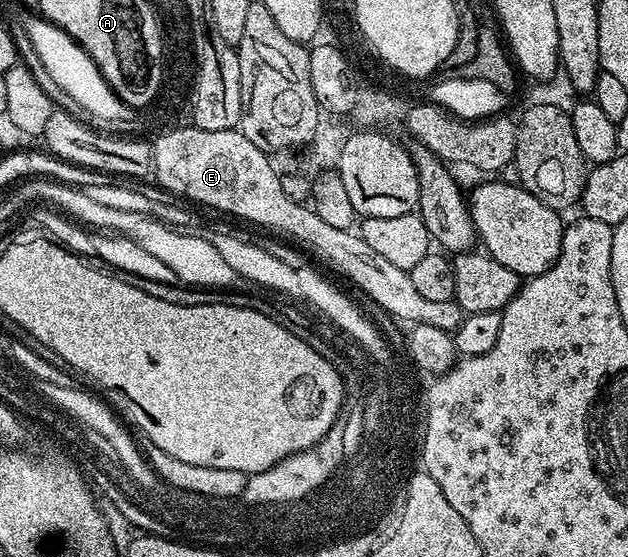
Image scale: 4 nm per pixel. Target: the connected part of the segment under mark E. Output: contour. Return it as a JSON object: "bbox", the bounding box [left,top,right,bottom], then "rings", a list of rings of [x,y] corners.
{"bbox":[151,127,463,334],"rings":[[[182,127],[177,129],[171,129],[162,132],[158,136],[157,142],[152,142],[151,145],[151,173],[152,176],[157,176],[155,179],[156,184],[161,186],[162,189],[167,189],[170,192],[176,194],[178,198],[184,199],[186,202],[195,203],[193,201],[198,201],[201,205],[210,205],[213,209],[218,209],[221,213],[230,213],[233,217],[242,217],[245,221],[250,221],[253,225],[262,225],[265,229],[274,229],[277,233],[282,233],[285,237],[294,237],[301,245],[306,245],[315,256],[321,261],[326,261],[331,268],[337,273],[342,273],[351,284],[357,289],[362,289],[379,308],[385,313],[390,313],[393,317],[398,317],[401,321],[409,321],[412,326],[414,325],[426,325],[427,327],[439,327],[443,331],[447,331],[449,334],[454,333],[459,326],[461,326],[461,318],[463,316],[461,308],[457,306],[456,300],[444,301],[443,303],[435,303],[431,299],[426,299],[424,295],[419,295],[419,291],[415,291],[415,283],[411,283],[411,275],[409,270],[403,267],[394,267],[388,259],[380,256],[374,249],[369,246],[368,243],[363,243],[363,239],[356,232],[350,231],[348,229],[340,230],[336,227],[331,227],[328,223],[323,223],[322,219],[316,215],[315,211],[308,204],[295,202],[294,199],[289,199],[286,192],[283,191],[282,184],[280,183],[278,170],[273,170],[273,165],[271,162],[270,154],[265,153],[259,147],[255,147],[255,143],[251,143],[251,139],[247,139],[244,135],[237,129],[224,129],[223,131],[203,131],[196,127]]]}

